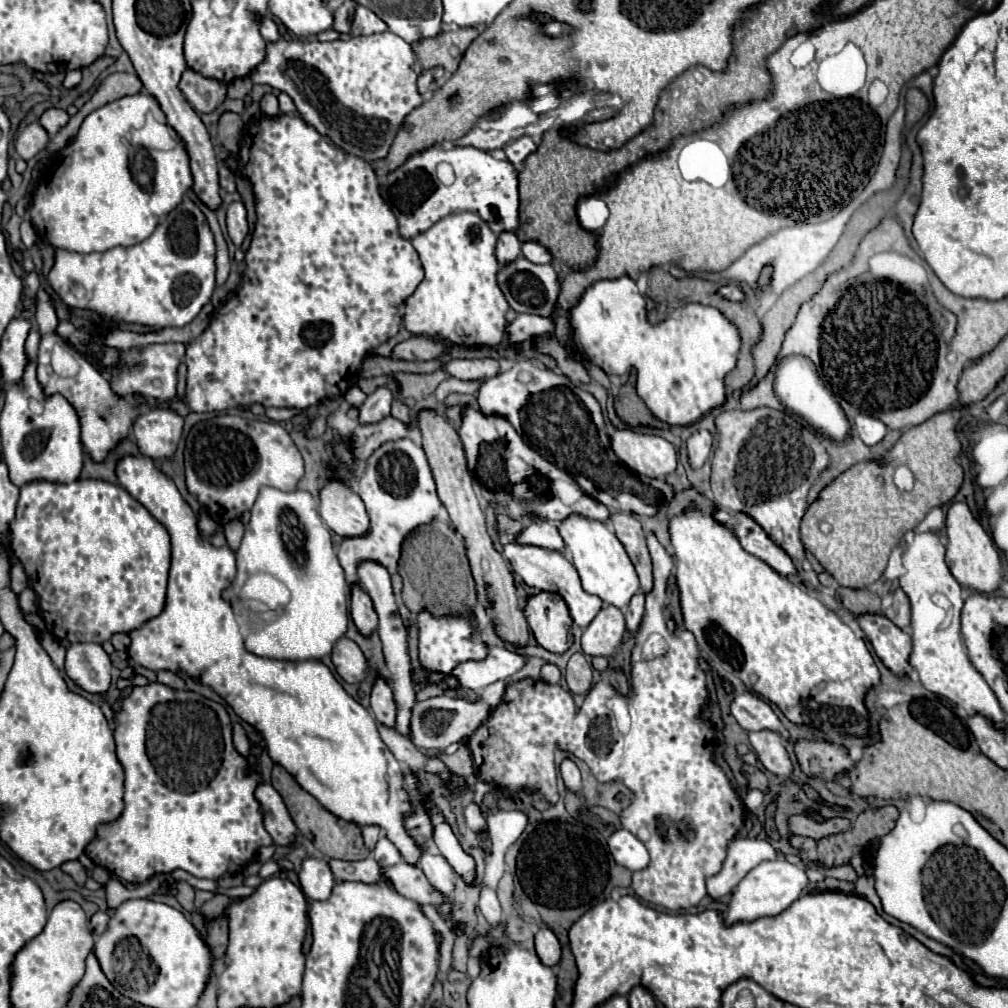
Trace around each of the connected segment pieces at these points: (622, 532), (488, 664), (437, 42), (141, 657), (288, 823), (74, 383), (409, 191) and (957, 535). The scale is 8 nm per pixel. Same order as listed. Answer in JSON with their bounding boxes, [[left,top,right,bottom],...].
[[611,514,653,594],[451,648,525,692],[411,28,477,72],[117,456,427,864],[255,782,297,846],[37,290,139,462],[381,146,519,238],[947,502,1001,594]]

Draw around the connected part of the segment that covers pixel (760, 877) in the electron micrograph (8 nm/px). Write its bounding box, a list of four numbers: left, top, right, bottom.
[723,860,807,926]

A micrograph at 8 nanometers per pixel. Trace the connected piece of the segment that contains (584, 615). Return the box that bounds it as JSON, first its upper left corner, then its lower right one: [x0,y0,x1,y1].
[497,514,603,628]

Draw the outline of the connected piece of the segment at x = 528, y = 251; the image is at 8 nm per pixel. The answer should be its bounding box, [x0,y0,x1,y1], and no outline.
[523,242,551,264]

